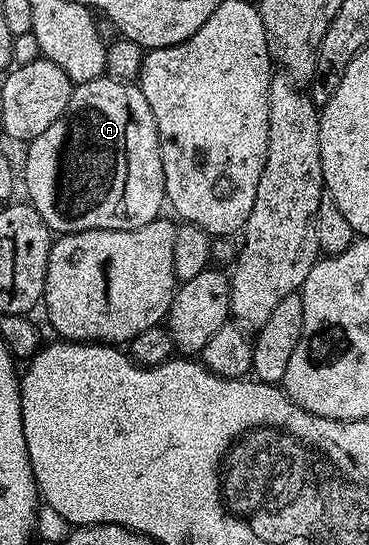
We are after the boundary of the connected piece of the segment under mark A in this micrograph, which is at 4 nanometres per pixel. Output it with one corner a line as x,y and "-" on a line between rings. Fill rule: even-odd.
103,75
92,79
83,85
75,85
74,94
70,97
68,107
44,135
29,142
27,151
27,161
24,166
26,173
26,193
29,204
34,206
35,211
44,219
44,223
55,234
79,233
89,229
139,229
148,223
159,220
158,213
164,209
166,201
166,184
164,183
164,171
162,170
162,156
160,155
160,143
158,142
158,132
156,131
156,119
152,119
152,107
148,107
148,99
144,99
142,90
137,84
128,81
116,81
110,76

